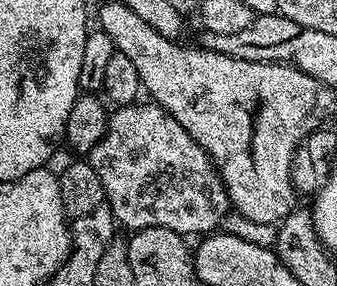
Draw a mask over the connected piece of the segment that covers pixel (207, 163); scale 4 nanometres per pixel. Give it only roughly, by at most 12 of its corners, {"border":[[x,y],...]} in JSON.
{"border":[[155,102],[87,153],[122,229],[212,233],[213,159]]}

